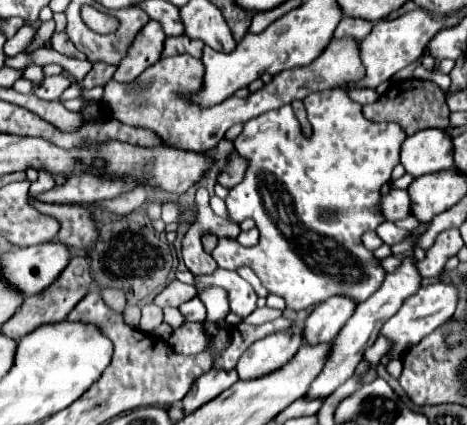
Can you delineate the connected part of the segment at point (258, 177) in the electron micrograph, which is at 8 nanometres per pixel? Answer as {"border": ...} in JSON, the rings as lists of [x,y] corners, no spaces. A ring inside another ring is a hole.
{"border":[[[329,89],[311,93],[305,99],[305,109],[309,123],[313,125],[313,135],[305,137],[301,125],[293,115],[291,105],[259,115],[259,119],[247,121],[241,135],[233,141],[235,151],[249,161],[245,177],[225,197],[227,215],[233,223],[253,219],[261,239],[255,247],[239,247],[239,243],[219,243],[211,253],[219,267],[237,269],[239,265],[251,265],[269,293],[285,299],[287,307],[293,311],[307,309],[311,305],[323,303],[331,295],[347,295],[355,301],[365,301],[383,283],[385,271],[369,249],[363,247],[361,235],[365,231],[377,229],[385,217],[379,211],[379,191],[391,179],[391,171],[399,165],[401,143],[405,141],[403,129],[395,123],[373,123],[363,117],[361,105],[351,101],[347,91]],[[331,209],[337,215],[323,219],[321,211]]]}

